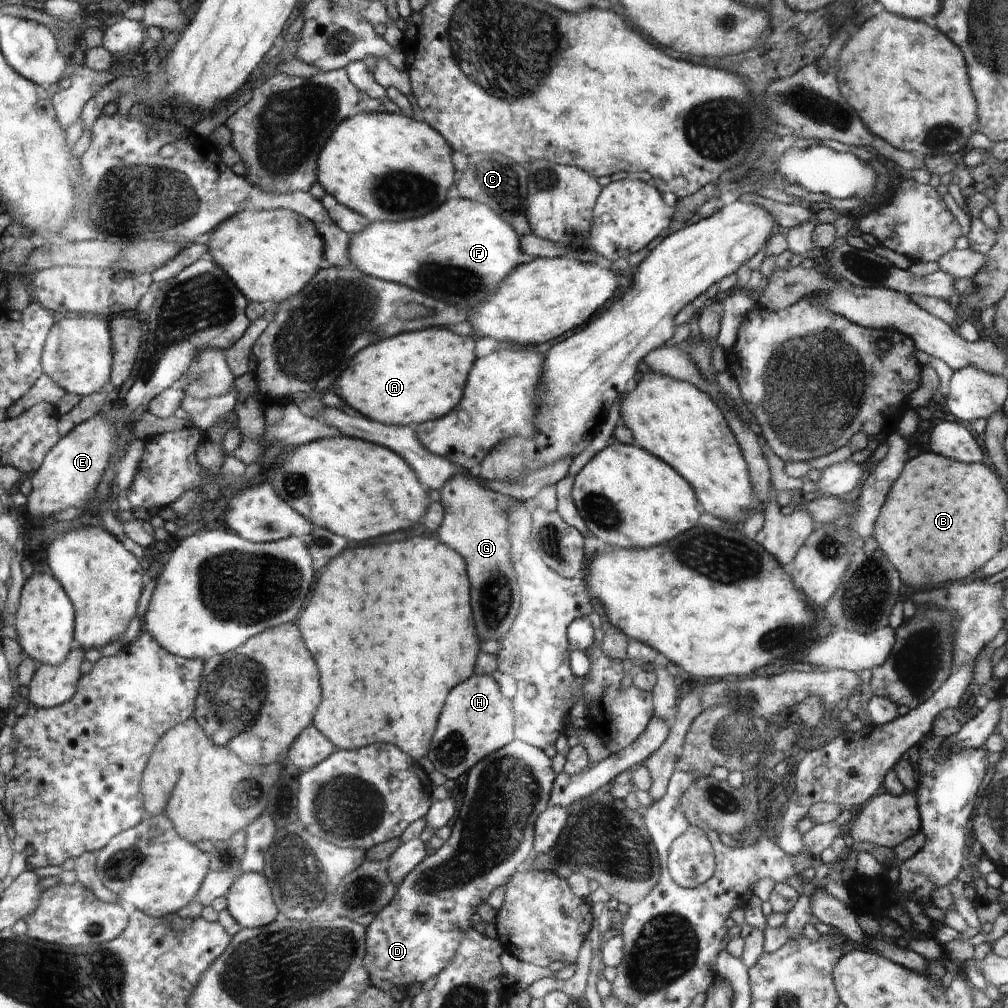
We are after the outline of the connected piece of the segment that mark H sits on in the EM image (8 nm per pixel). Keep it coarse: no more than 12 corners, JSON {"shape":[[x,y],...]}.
{"shape":[[491,674],[454,686],[428,752],[447,779],[514,740]]}

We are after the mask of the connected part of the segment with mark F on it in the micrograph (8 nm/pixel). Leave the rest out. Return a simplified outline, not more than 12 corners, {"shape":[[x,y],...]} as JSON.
{"shape":[[488,205],[352,236],[351,266],[472,310],[518,266]]}

